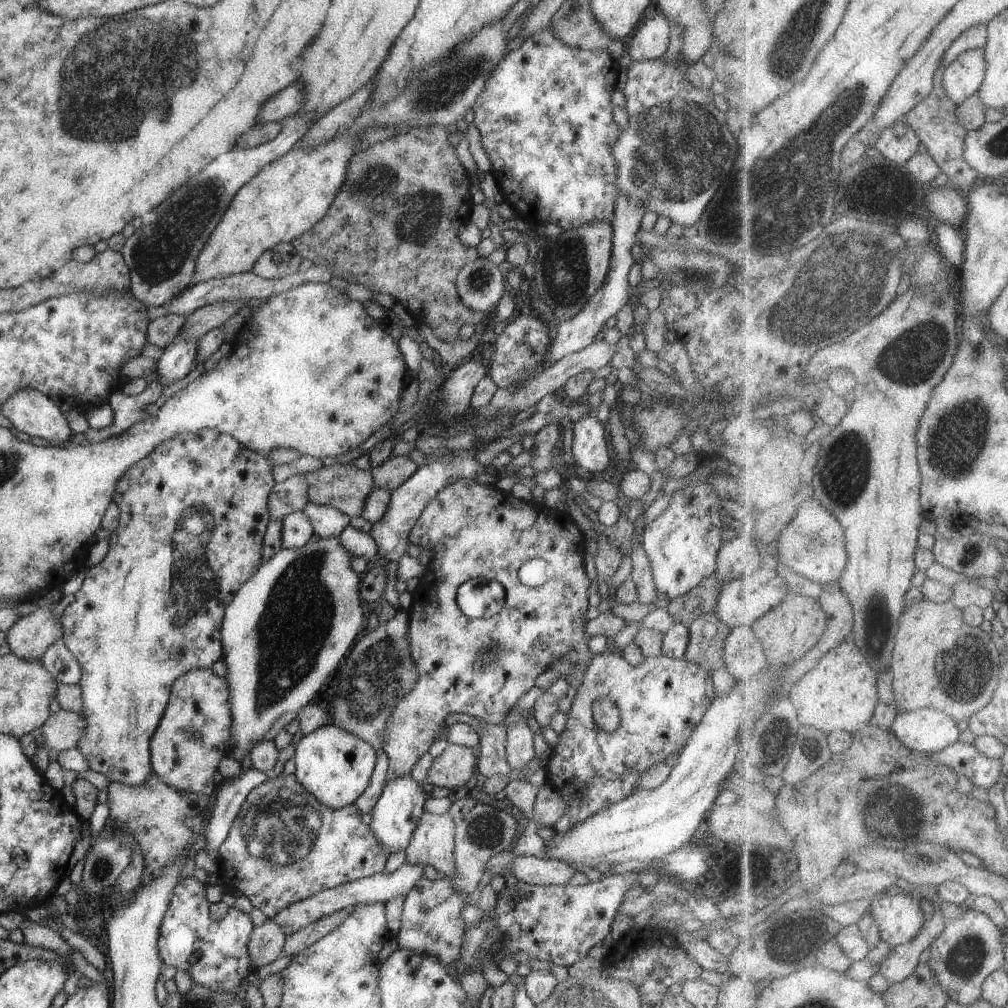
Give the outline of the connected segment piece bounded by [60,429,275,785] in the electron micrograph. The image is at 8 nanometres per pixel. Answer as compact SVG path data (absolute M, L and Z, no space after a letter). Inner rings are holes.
M202 429L195 433L182 433L166 439L149 455L141 458L119 478L113 501L120 510L119 525L112 534L110 550L103 560L86 569L85 579L80 590L75 592L75 600L65 608L60 617L63 626L63 639L70 652L79 662L83 673L78 684L83 694L85 733L76 748L88 759L89 769L100 772L109 782L123 785L142 784L153 771L151 767L150 739L158 728L158 723L166 710L174 681L190 669L211 668L217 660L222 660L221 624L226 610L238 589L254 576L261 562L263 538L269 523L268 497L275 485L272 466L266 455L242 446L233 436L216 429Z

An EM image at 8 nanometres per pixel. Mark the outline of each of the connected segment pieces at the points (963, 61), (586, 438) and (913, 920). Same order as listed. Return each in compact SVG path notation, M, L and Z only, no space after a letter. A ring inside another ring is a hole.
M987 47L964 51L944 73L948 94L959 105L966 102L980 92L988 69Z
M594 415L574 422L572 454L577 466L600 475L610 466L604 423Z
M902 893L876 896L869 913L881 924L883 940L894 947L916 940L928 922L922 899Z

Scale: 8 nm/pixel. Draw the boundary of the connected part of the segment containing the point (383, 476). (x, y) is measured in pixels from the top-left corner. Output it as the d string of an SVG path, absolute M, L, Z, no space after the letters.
M391 455L381 465L372 467L369 471L374 479L374 488L392 492L406 482L418 469L419 466L407 456Z

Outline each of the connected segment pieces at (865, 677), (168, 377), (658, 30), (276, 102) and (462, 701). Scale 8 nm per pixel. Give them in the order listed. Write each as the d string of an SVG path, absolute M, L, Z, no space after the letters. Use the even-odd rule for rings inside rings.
M842 643L826 655L820 666L809 672L792 690L803 725L812 725L828 734L839 730L857 733L872 724L881 701L879 672L857 643Z
M175 339L157 360L158 384L163 388L190 374L197 366L197 342Z
M658 12L654 18L640 24L630 38L630 56L634 61L661 59L669 47L671 26L665 14Z
M298 84L288 86L286 90L272 96L258 114L258 122L273 123L282 122L283 118L290 117L301 109L303 103L303 89Z
M459 478L454 482L451 482L448 486L442 487L440 492L435 494L433 499L430 499L427 505L423 508L422 514L418 517L418 520L414 523L412 530L409 534L409 544L414 545L420 550L432 550L434 556L432 556L429 565L425 568L425 571L420 576L420 582L413 592L413 599L411 605L406 610L409 616L409 625L407 630L407 639L409 640L410 656L415 662L418 678L414 683L414 686L405 694L402 695L396 703L394 710L390 713L390 716L386 721L385 731L383 736L383 748L382 752L386 753L389 761L389 769L387 770L386 782L400 778L411 773L412 767L415 762L424 754L428 753L430 745L438 738L438 732L446 727L445 720L449 714L468 714L468 716L474 716L482 722L490 724L503 724L505 716L509 713L509 710L518 702L521 696L524 696L532 687L536 678L545 672L548 668L552 668L552 664L558 660L558 658L568 658L572 664L575 664L576 668L586 668L592 660L594 654L588 649L588 641L591 639L590 635L587 635L585 631L586 611L590 607L588 604L588 587L590 586L590 578L586 575L585 569L585 535L581 532L581 529L577 526L568 512L562 512L556 509L550 509L545 504L534 503L531 501L525 501L524 499L515 499L511 492L503 491L494 485L482 485L479 484L474 478ZM532 558L539 558L546 560L550 565L551 574L547 581L539 587L527 587L520 582L519 568L528 560ZM481 578L489 581L499 582L505 590L505 601L502 610L494 616L488 618L468 618L458 606L457 603L457 590L461 584L464 584L467 580Z

